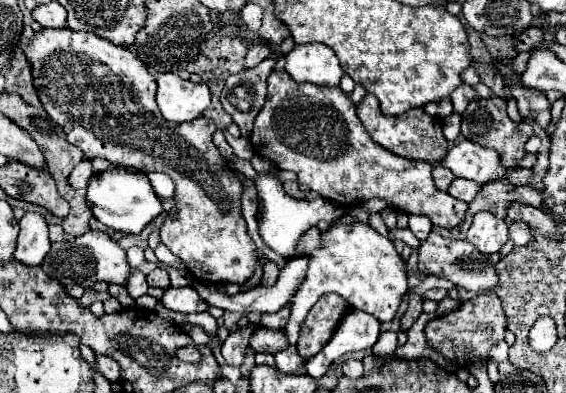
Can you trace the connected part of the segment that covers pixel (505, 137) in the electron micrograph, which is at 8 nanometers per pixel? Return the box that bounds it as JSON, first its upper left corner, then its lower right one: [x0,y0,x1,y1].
[461,96,531,166]

